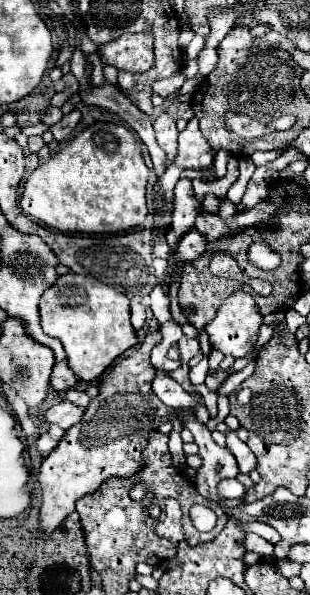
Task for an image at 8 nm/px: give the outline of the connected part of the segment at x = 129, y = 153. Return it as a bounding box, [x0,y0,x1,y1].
[21,123,149,233]

